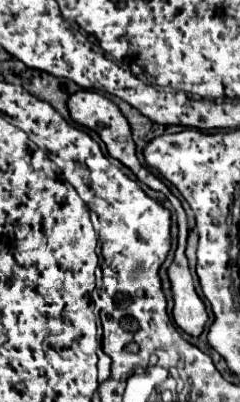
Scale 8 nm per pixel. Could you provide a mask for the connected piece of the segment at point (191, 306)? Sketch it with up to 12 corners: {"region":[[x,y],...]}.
{"region":[[185,249],[167,269],[173,319],[199,337],[207,311],[195,291]]}

